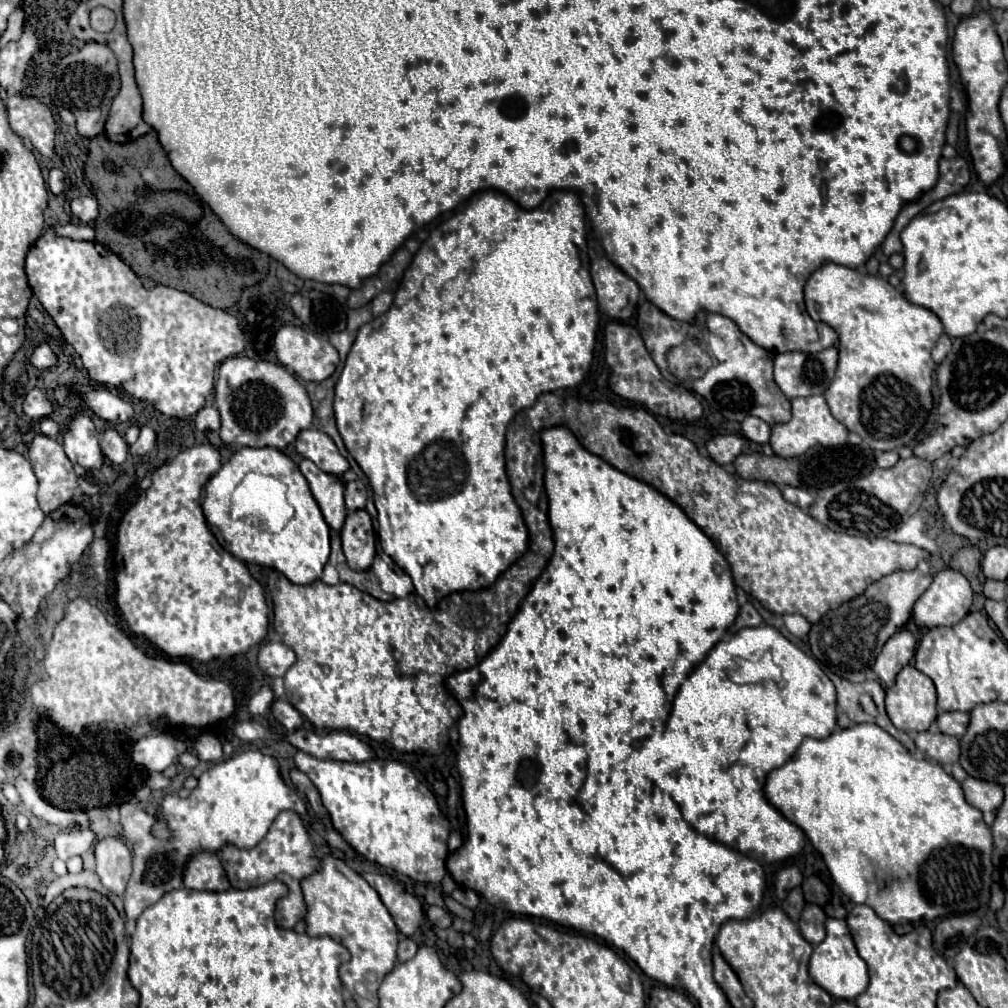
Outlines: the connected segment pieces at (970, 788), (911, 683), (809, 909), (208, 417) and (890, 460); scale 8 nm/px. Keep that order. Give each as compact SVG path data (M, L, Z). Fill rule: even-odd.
M967 777L963 781L963 791L965 791L967 803L977 807L983 813L985 823L991 825L995 815L997 815L997 809L1003 803L1003 787L997 783L983 781L983 779Z
M905 665L895 683L885 691L885 707L887 707L887 715L891 719L891 723L901 729L901 731L927 731L935 719L937 719L937 695L935 695L935 685L933 681L921 673L919 669L915 669L913 665Z
M805 905L801 919L799 919L799 927L803 937L811 943L811 945L819 945L825 939L825 911L819 905Z
M203 407L197 417L195 417L195 425L199 431L207 433L207 431L217 431L219 429L219 411L217 407Z
M885 451L885 453L877 453L877 465L883 469L891 469L895 463L899 461L897 451Z

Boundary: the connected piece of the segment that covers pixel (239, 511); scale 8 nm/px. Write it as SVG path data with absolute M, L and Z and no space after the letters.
M243 447L207 481L205 499L203 499L203 513L207 517L211 531L217 537L217 541L231 555L235 555L237 559L241 559L245 563L271 567L275 571L281 571L289 581L299 583L299 585L307 585L307 583L321 579L323 567L329 559L331 551L329 527L335 531L341 531L343 521L347 517L343 491L345 491L345 483L341 483L339 477L321 471L309 459L303 459L297 467L297 464L279 449Z

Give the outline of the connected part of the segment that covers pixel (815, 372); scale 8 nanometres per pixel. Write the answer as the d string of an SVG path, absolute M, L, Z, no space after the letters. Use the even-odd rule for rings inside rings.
M825 349L821 353L779 353L775 355L775 383L785 397L809 397L825 393L835 377L837 349Z

